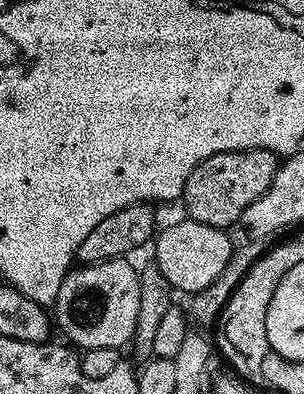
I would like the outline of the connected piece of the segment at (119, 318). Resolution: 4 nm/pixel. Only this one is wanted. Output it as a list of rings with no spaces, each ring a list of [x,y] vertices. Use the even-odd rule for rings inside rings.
[[[125,258],[116,260],[100,260],[98,264],[87,264],[74,267],[65,273],[63,286],[59,286],[59,298],[55,305],[55,324],[65,331],[64,339],[78,349],[108,348],[124,349],[133,339],[133,331],[139,318],[139,278],[138,269],[129,265]]]

